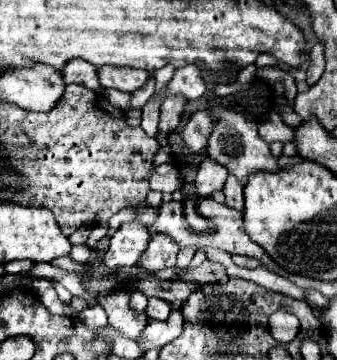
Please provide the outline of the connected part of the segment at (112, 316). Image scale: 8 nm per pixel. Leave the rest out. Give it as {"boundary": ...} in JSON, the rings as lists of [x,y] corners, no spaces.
{"boundary":[[[118,288],[114,290],[110,296],[100,296],[98,304],[106,310],[108,314],[108,322],[118,328],[126,338],[130,340],[138,340],[138,336],[142,334],[142,328],[146,328],[146,314],[134,312],[128,306],[128,296],[132,294],[130,288]]]}

